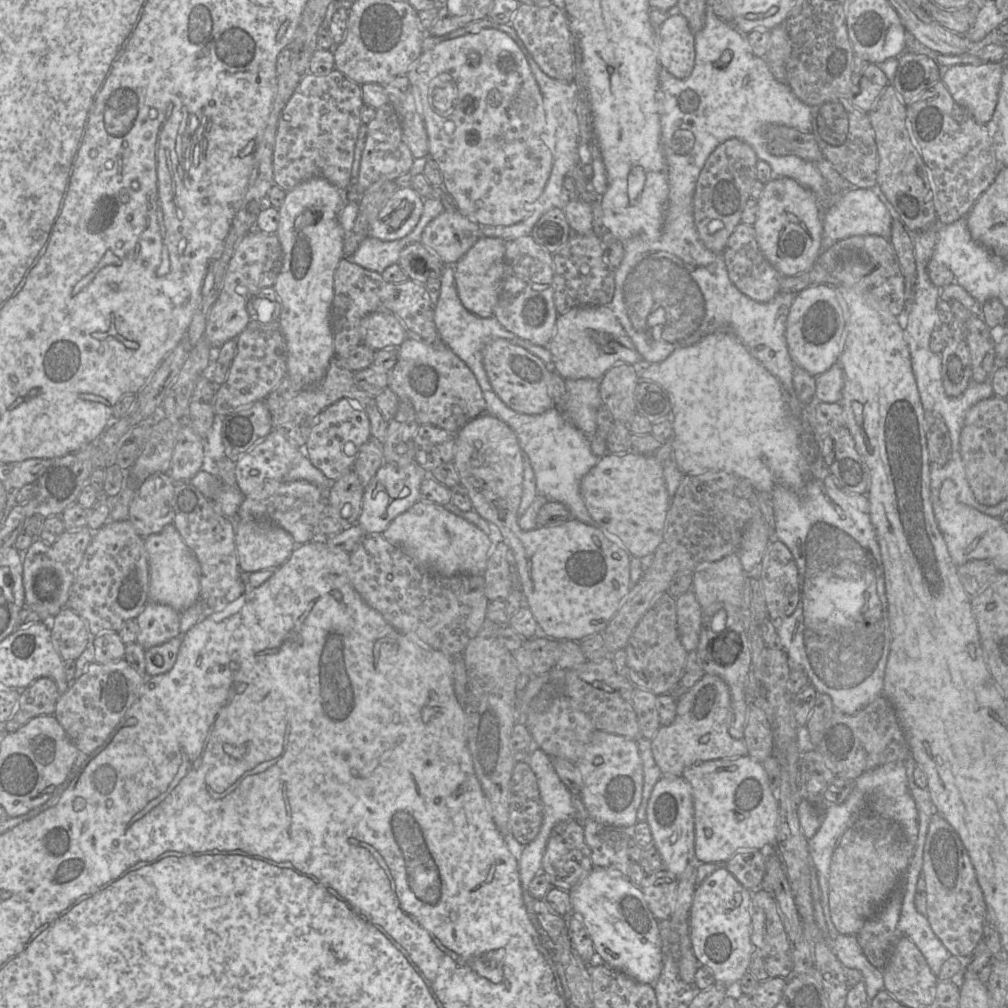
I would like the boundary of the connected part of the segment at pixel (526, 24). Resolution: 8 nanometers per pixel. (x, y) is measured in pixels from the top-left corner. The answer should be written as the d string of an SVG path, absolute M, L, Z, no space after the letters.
M520 4L510 23L540 69L562 82L574 81L573 36L563 10L550 4Z

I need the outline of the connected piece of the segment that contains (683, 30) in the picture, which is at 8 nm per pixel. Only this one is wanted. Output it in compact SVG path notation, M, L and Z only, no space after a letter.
M680 14L670 16L655 29L658 60L675 78L687 79L695 65L695 37L687 20Z

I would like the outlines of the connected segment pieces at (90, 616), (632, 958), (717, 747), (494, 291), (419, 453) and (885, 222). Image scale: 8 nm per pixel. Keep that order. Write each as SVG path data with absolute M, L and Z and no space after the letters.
M129 520L108 521L93 532L70 589L67 606L89 626L92 636L118 632L129 619L136 619L149 602L150 572L144 538Z
M593 868L590 874L577 887L568 892L570 892L571 896L573 913L577 914L581 918L585 927L587 928L590 937L594 943L596 957L599 960L603 961L603 963L605 963L606 965L625 973L626 975L630 976L638 982L654 985L662 971L662 947L661 937L658 928L659 920L657 920L651 913L642 890L639 887L633 885L627 879L627 877L621 875L620 873L610 872L605 869Z
M704 674L677 700L674 721L660 726L651 740L652 755L662 775L681 776L685 768L697 763L747 755L743 738L734 739L729 735L729 721L730 691L727 684L716 675Z
M481 236L454 265L454 279L462 305L481 318L493 316L504 280L505 242L501 238Z
M420 425L414 438L415 461L426 471L453 461L455 434L433 425Z
M859 188L859 189L851 189L841 194L835 194L834 196L839 196L837 201L830 208L828 208L823 215L823 233L822 233L822 240L821 240L821 252L830 248L837 241L851 237L851 236L877 235L877 236L881 236L886 239L890 239L892 216L891 216L890 211L886 207L886 205L881 201L881 199L878 197L878 195L875 192L873 192L871 189L860 189Z

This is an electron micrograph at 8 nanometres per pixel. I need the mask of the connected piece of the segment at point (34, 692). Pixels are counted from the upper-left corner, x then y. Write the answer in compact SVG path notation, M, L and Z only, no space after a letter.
M38 678L27 688L20 690L20 697L13 715L3 724L5 733L13 733L32 718L53 715L60 694L50 678Z

